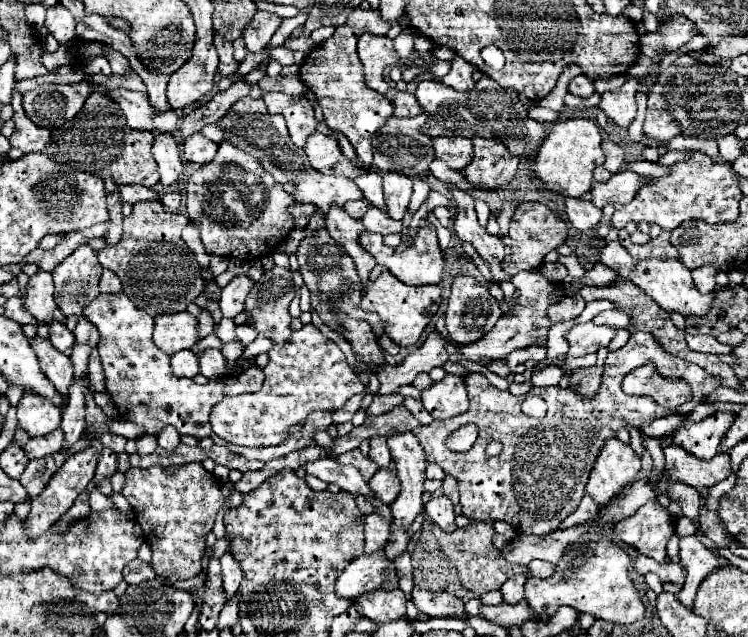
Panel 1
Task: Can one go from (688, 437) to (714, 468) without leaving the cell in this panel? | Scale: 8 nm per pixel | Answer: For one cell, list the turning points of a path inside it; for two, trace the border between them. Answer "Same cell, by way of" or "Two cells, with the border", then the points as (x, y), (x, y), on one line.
Two cells, with the border (670, 442), (673, 445), (677, 445), (677, 447), (681, 447), (687, 453), (704, 460), (712, 459), (720, 451)

